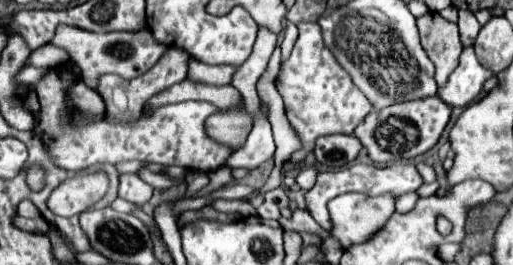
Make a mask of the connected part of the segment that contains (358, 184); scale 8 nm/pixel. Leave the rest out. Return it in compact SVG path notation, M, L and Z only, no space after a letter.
M403 162L403 164L393 164L393 166L385 166L385 168L377 168L373 164L353 164L351 168L339 170L339 172L319 172L317 174L317 184L305 192L305 202L307 202L307 210L309 214L315 218L315 222L325 228L331 230L331 220L329 212L327 212L327 202L333 200L339 194L345 192L361 192L365 196L379 196L379 194L393 194L393 196L401 196L405 192L415 192L419 186L423 184L423 178L419 176L415 164L411 162Z

